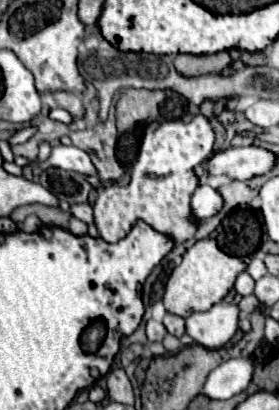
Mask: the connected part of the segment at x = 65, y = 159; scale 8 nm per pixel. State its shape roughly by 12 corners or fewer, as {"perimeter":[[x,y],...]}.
{"perimeter":[[54,145],[46,167],[84,173],[94,189],[100,175],[84,149]]}

